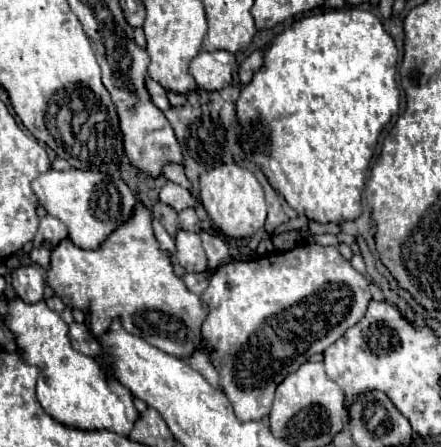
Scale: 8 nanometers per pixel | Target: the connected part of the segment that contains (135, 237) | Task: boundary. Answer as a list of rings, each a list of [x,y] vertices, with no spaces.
[[[143,203],[137,205],[133,217],[113,231],[97,251],[85,251],[69,239],[61,241],[53,251],[47,281],[67,307],[91,313],[91,333],[97,337],[119,317],[129,333],[143,337],[173,357],[189,359],[195,351],[207,351],[201,325],[209,309],[175,275],[173,257],[159,247],[151,229],[151,215]]]

